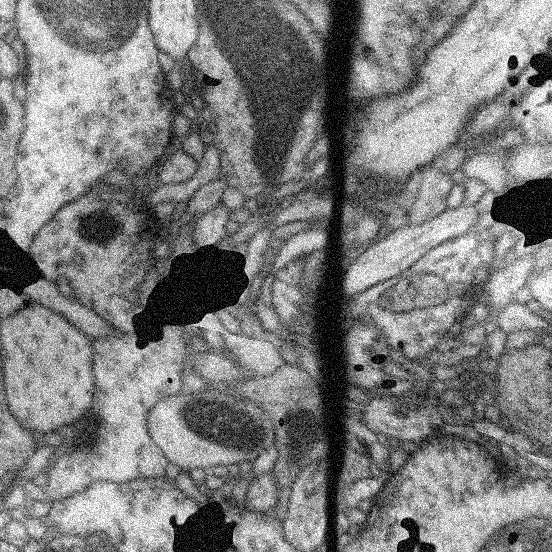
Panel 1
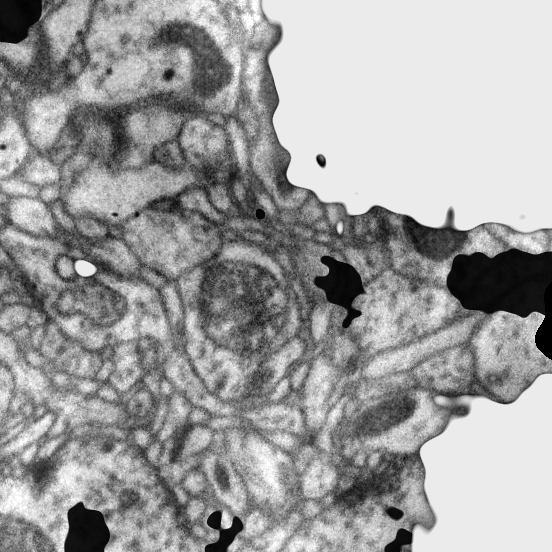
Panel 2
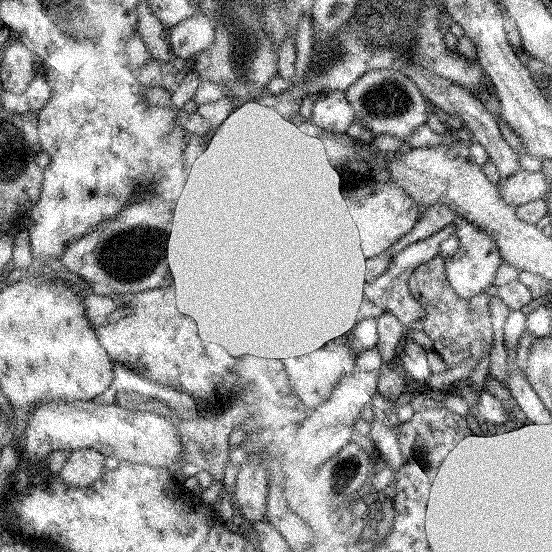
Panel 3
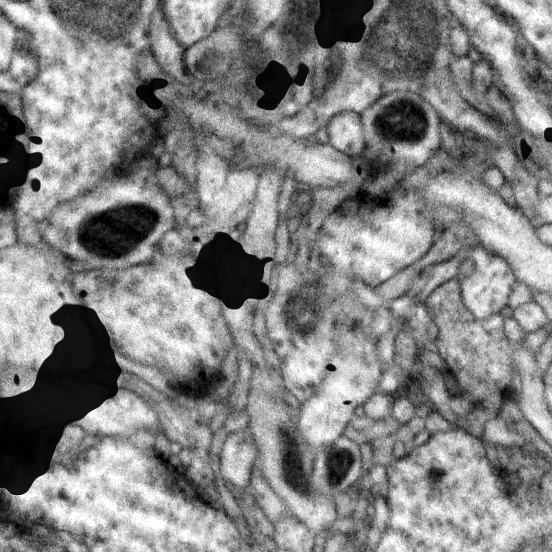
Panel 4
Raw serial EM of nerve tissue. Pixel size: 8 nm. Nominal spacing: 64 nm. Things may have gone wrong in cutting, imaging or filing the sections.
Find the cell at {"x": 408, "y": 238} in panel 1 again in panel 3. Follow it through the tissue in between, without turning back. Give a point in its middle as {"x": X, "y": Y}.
{"x": 524, "y": 188}

